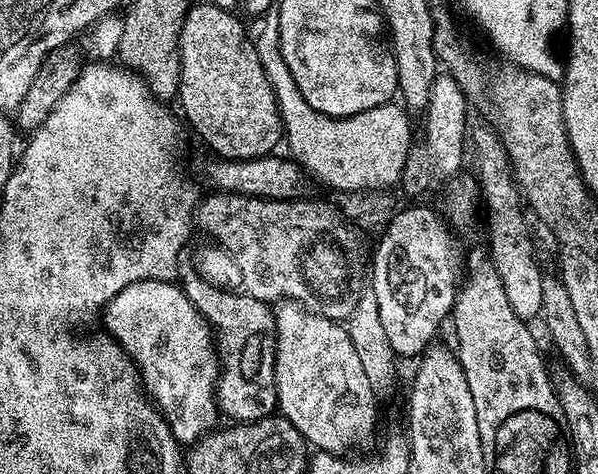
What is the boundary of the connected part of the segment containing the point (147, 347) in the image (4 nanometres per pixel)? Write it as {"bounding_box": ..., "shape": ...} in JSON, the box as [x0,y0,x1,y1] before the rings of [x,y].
{"bounding_box":[101,279,221,445],"shape":[[[146,279],[145,281],[137,281],[133,285],[125,285],[125,289],[121,289],[121,293],[117,293],[117,297],[113,297],[107,302],[106,307],[101,312],[102,319],[102,330],[110,335],[112,339],[116,339],[126,349],[130,359],[135,362],[136,367],[139,368],[139,377],[143,380],[143,385],[148,396],[153,400],[156,408],[163,412],[163,417],[167,420],[169,429],[180,445],[196,443],[203,435],[209,435],[212,431],[216,430],[218,423],[215,422],[221,419],[221,408],[217,402],[217,388],[219,386],[221,364],[215,345],[215,336],[211,330],[211,326],[207,323],[206,317],[195,308],[193,301],[189,301],[189,297],[185,294],[178,282],[168,281],[166,279]]]}

